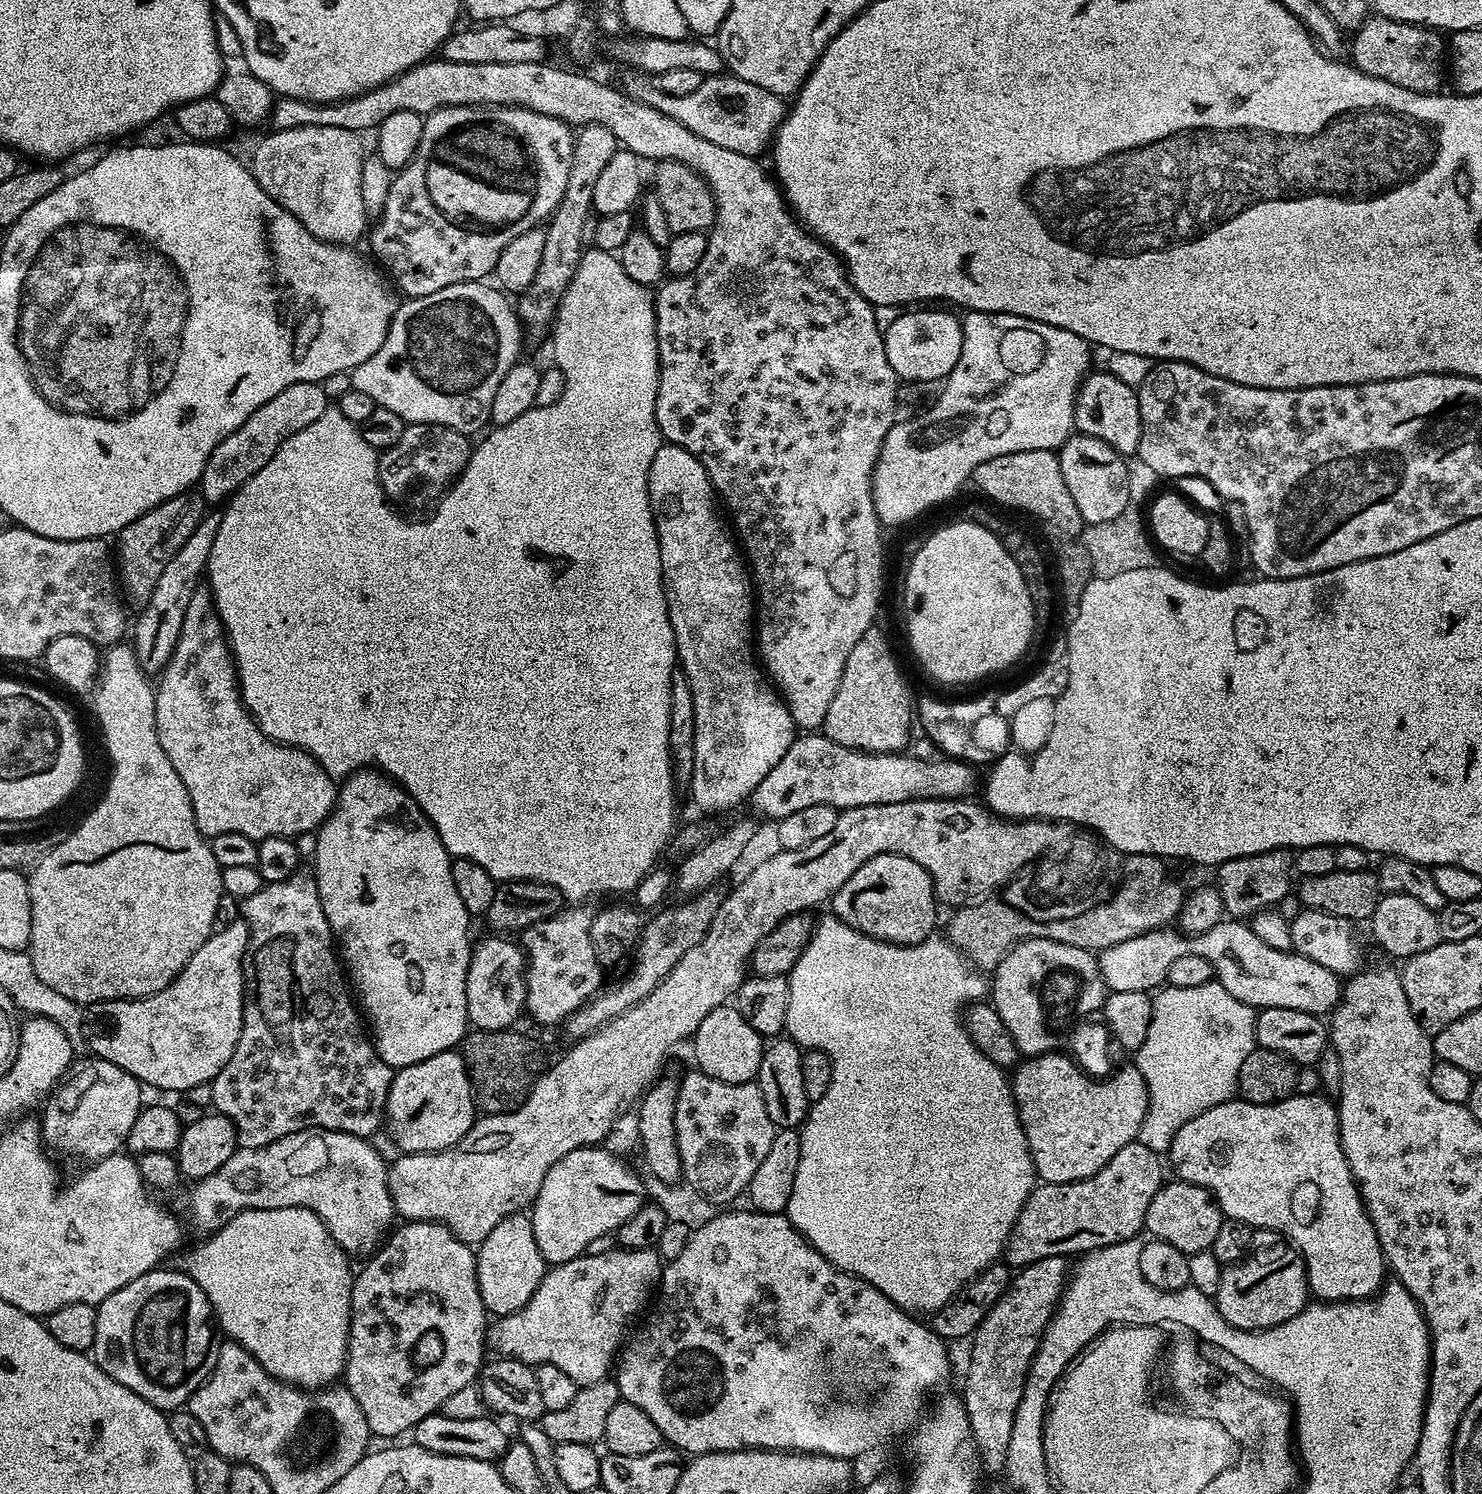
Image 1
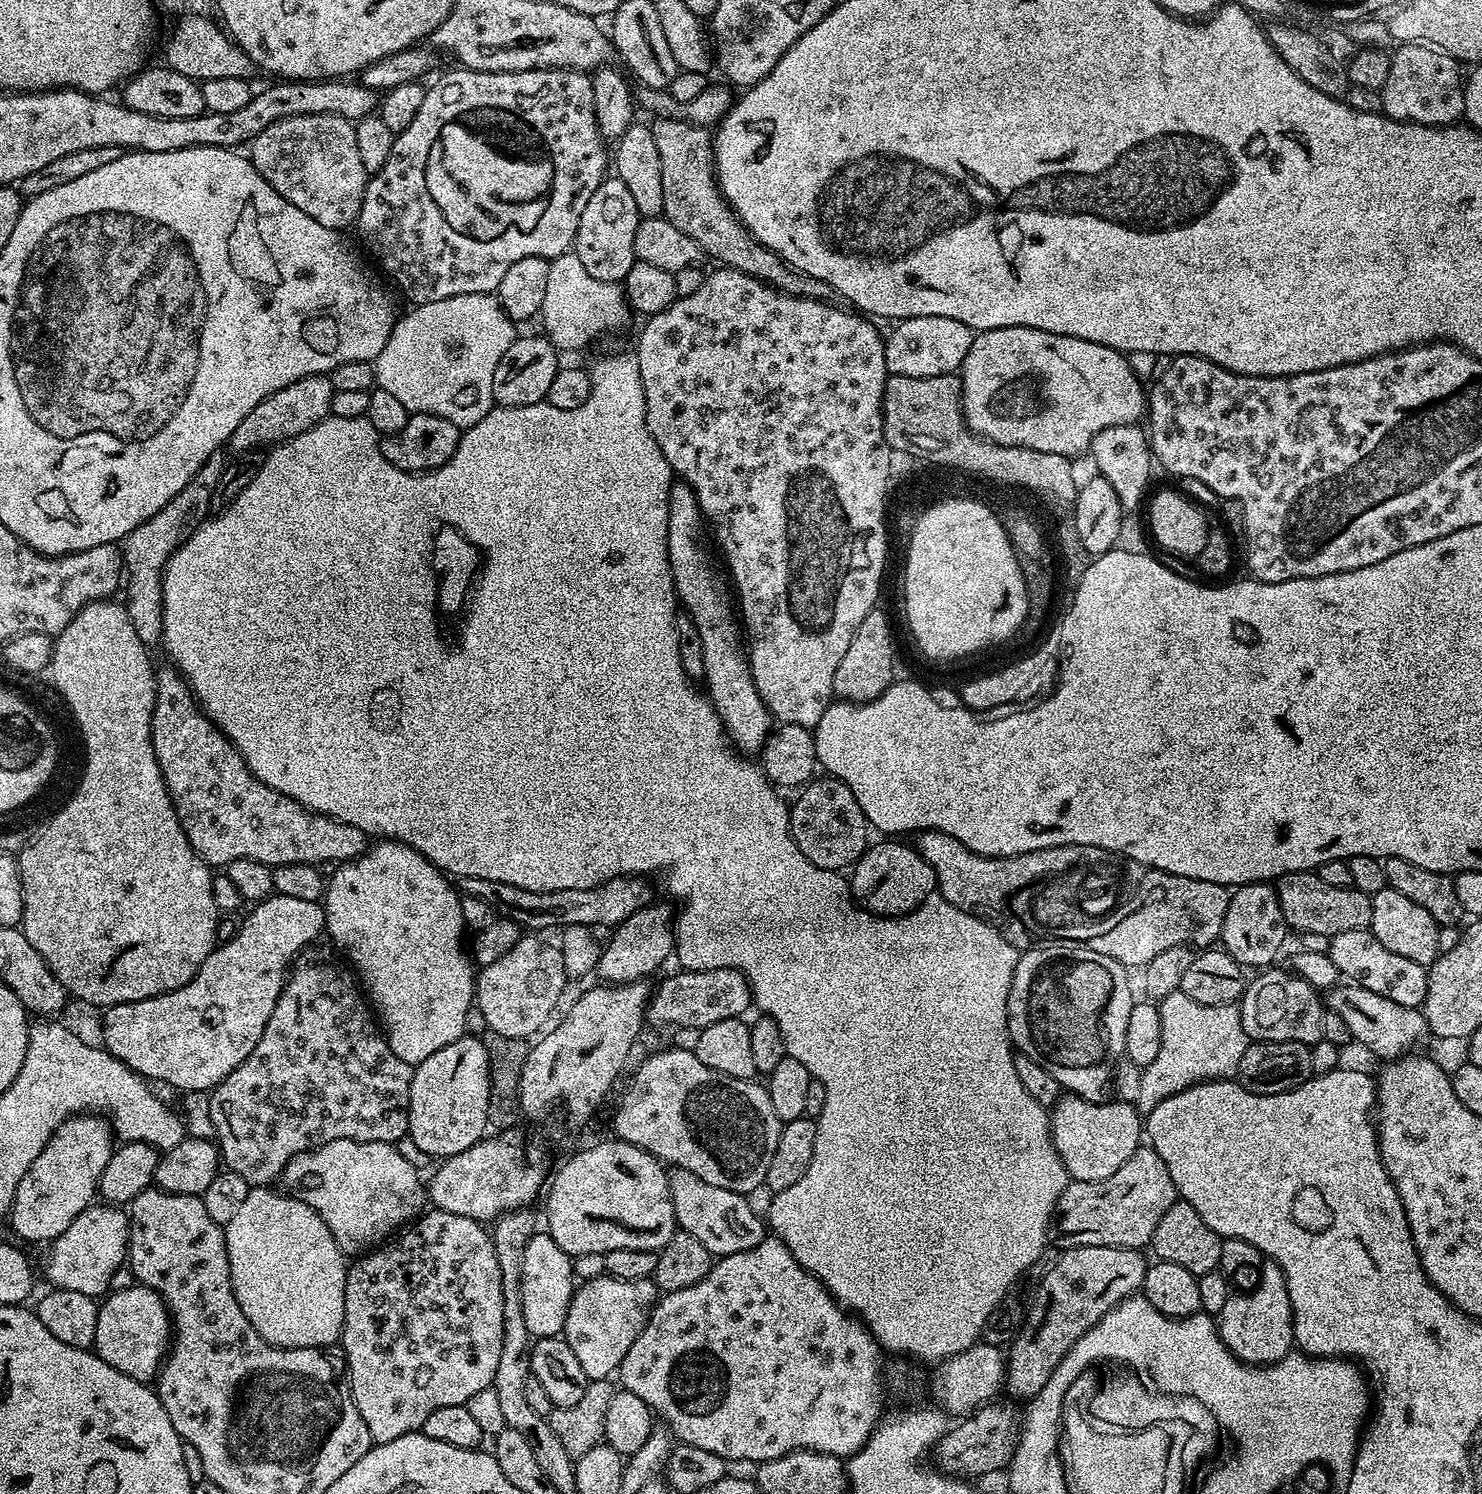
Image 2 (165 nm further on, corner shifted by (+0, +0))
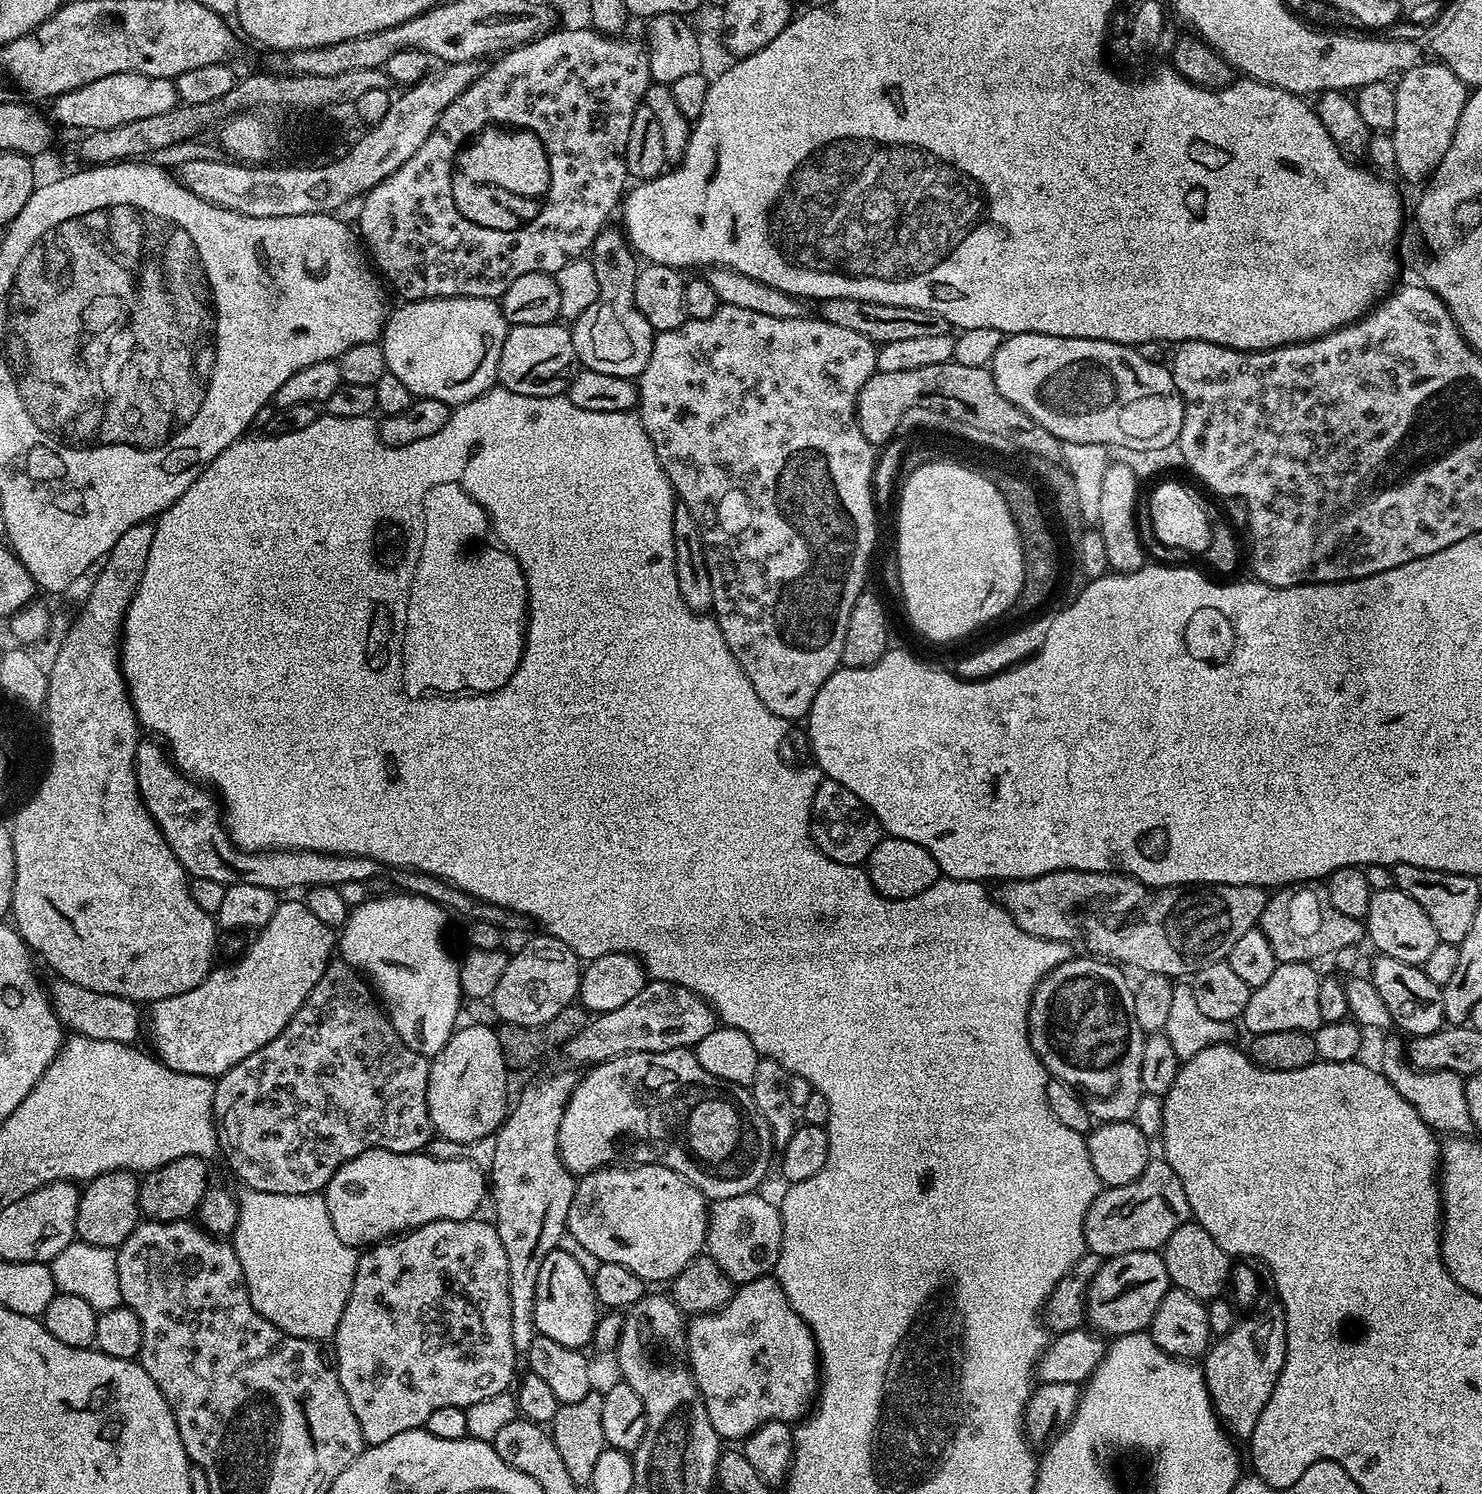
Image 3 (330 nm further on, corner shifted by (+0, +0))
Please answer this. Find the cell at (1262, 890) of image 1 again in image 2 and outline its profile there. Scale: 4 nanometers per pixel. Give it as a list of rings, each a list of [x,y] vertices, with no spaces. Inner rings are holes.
[[[1271,883],[1241,884],[1228,897],[1228,913],[1226,922],[1222,922],[1219,943],[1223,951],[1229,952],[1240,965],[1248,970],[1263,970],[1277,963],[1276,955],[1284,944],[1284,939],[1290,936],[1288,923],[1284,921],[1282,906],[1278,900],[1278,894]]]

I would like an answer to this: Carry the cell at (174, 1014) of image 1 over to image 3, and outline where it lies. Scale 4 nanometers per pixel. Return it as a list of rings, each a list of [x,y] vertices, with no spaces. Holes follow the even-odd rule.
[[[285,899],[274,910],[274,918],[270,918],[270,922],[266,922],[266,926],[259,929],[255,936],[248,945],[248,951],[239,960],[227,966],[213,967],[208,977],[194,986],[194,990],[151,1001],[149,1008],[152,1009],[146,1012],[146,1032],[152,1035],[151,1051],[161,1064],[182,1074],[209,1078],[223,1076],[238,1066],[242,1058],[250,1058],[250,1054],[262,1050],[266,1042],[282,1034],[290,1018],[294,1018],[302,1002],[306,1002],[310,990],[318,986],[318,978],[322,978],[334,952],[333,929],[314,918],[303,899]]]

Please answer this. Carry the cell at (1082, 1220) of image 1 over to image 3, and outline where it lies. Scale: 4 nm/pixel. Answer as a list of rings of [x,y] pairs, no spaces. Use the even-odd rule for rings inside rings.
[[[1163,1158],[1149,1159],[1146,1170],[1134,1182],[1117,1188],[1105,1187],[1094,1198],[1090,1210],[1084,1219],[1084,1246],[1091,1255],[1101,1258],[1130,1254],[1131,1252],[1154,1252],[1163,1249],[1164,1244],[1178,1230],[1178,1226],[1192,1220],[1190,1202],[1186,1202],[1186,1190],[1182,1190],[1182,1182],[1178,1182],[1178,1174],[1170,1170]]]

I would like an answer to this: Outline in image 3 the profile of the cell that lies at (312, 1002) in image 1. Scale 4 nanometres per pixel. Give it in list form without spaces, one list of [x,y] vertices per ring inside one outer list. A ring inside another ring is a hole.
[[[333,959],[326,966],[322,978],[318,978],[318,986],[314,986],[314,990],[310,990],[306,1002],[302,1002],[302,1006],[296,1011],[294,1018],[290,1018],[290,1022],[284,1027],[282,1034],[278,1034],[278,1038],[266,1042],[266,1046],[262,1046],[262,1050],[250,1054],[250,1058],[242,1058],[242,1062],[238,1062],[238,1066],[234,1066],[215,1081],[212,1119],[216,1122],[219,1151],[222,1156],[224,1152],[233,1174],[241,1180],[244,1188],[253,1188],[270,1194],[323,1193],[324,1187],[328,1185],[333,1174],[343,1164],[350,1162],[355,1156],[366,1150],[381,1148],[391,1152],[419,1152],[427,1149],[429,1141],[434,1136],[428,1109],[429,1067],[429,1057],[410,1050],[410,1046],[406,1046],[406,1042],[402,1042],[402,1038],[398,1038],[392,1021],[388,1019],[385,1009],[378,1003],[373,989],[366,983],[365,977],[343,960]]]

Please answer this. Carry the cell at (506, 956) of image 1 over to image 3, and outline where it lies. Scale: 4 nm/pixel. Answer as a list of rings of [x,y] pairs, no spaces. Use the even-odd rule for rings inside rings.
[[[539,934],[509,955],[506,971],[490,998],[490,1005],[506,1024],[538,1026],[550,1022],[577,999],[582,961],[558,938]]]

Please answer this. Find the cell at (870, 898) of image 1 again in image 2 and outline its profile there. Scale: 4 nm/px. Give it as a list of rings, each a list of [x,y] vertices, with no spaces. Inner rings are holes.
[[[888,838],[885,844],[873,843],[856,861],[851,869],[850,883],[852,885],[852,896],[857,904],[867,912],[873,912],[875,916],[905,916],[907,912],[912,912],[922,903],[926,897],[937,887],[936,871],[922,858],[919,852],[911,843],[899,844],[899,839]]]

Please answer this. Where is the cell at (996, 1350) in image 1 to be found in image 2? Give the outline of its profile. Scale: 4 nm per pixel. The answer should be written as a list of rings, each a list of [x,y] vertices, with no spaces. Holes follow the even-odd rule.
[[[1068,1246],[1065,1252],[1049,1266],[1032,1296],[1032,1305],[1027,1305],[1026,1315],[1013,1337],[1006,1354],[1005,1391],[1021,1401],[1033,1400],[1046,1386],[1050,1374],[1054,1374],[1054,1366],[1066,1358],[1070,1346],[1086,1334],[1086,1330],[1093,1328],[1107,1312],[1118,1306],[1128,1296],[1137,1295],[1144,1287],[1144,1275],[1148,1269],[1146,1260],[1134,1248],[1111,1248],[1110,1246]]]

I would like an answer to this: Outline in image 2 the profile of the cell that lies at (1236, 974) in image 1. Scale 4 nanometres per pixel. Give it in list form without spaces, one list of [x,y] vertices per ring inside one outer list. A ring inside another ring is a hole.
[[[1340,982],[1327,989],[1326,1008],[1346,1022],[1357,1045],[1369,1048],[1384,1062],[1415,1053],[1430,1040],[1428,1023],[1420,1008],[1398,1006],[1398,1002],[1390,1002],[1390,998],[1382,998],[1382,994],[1374,994],[1374,990],[1366,990],[1366,986],[1355,982]]]

